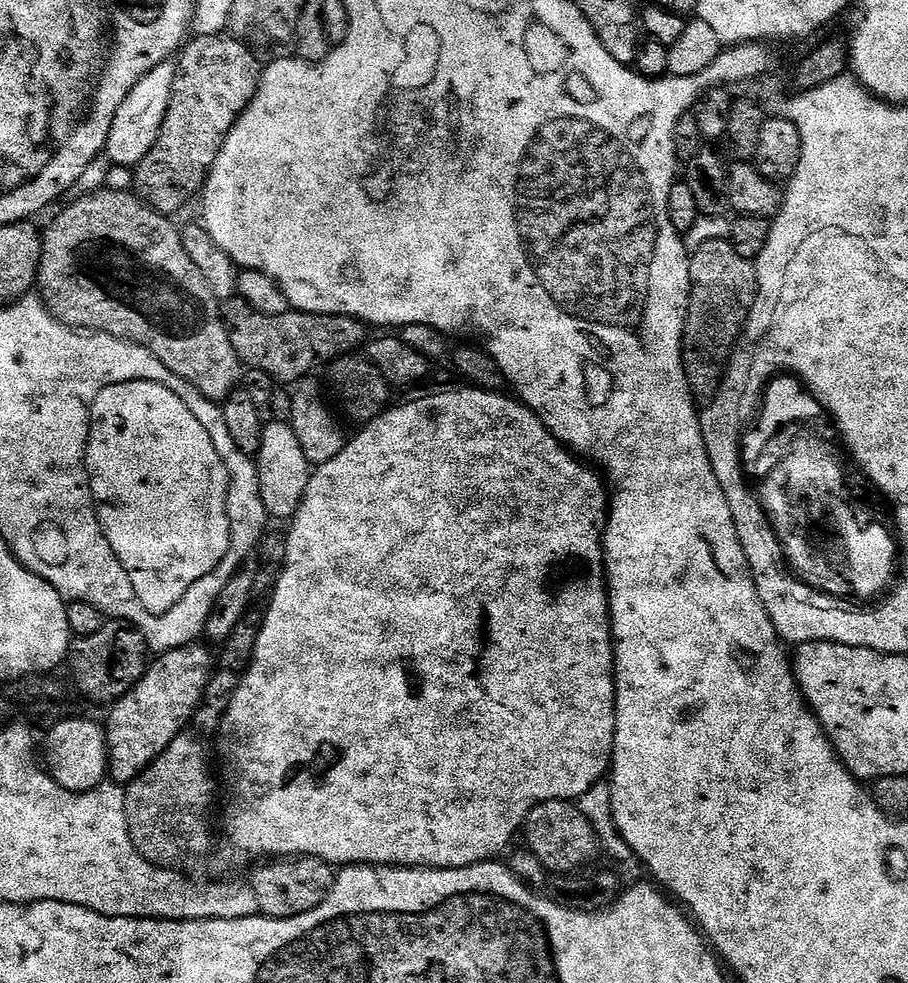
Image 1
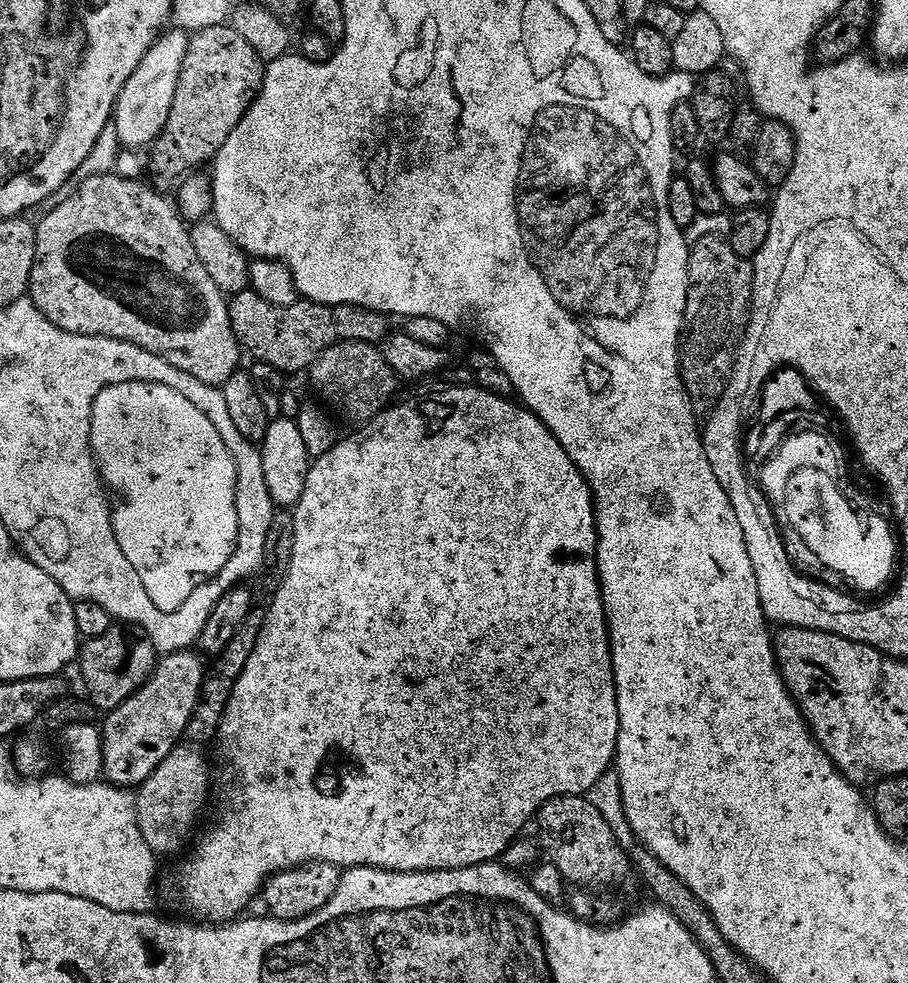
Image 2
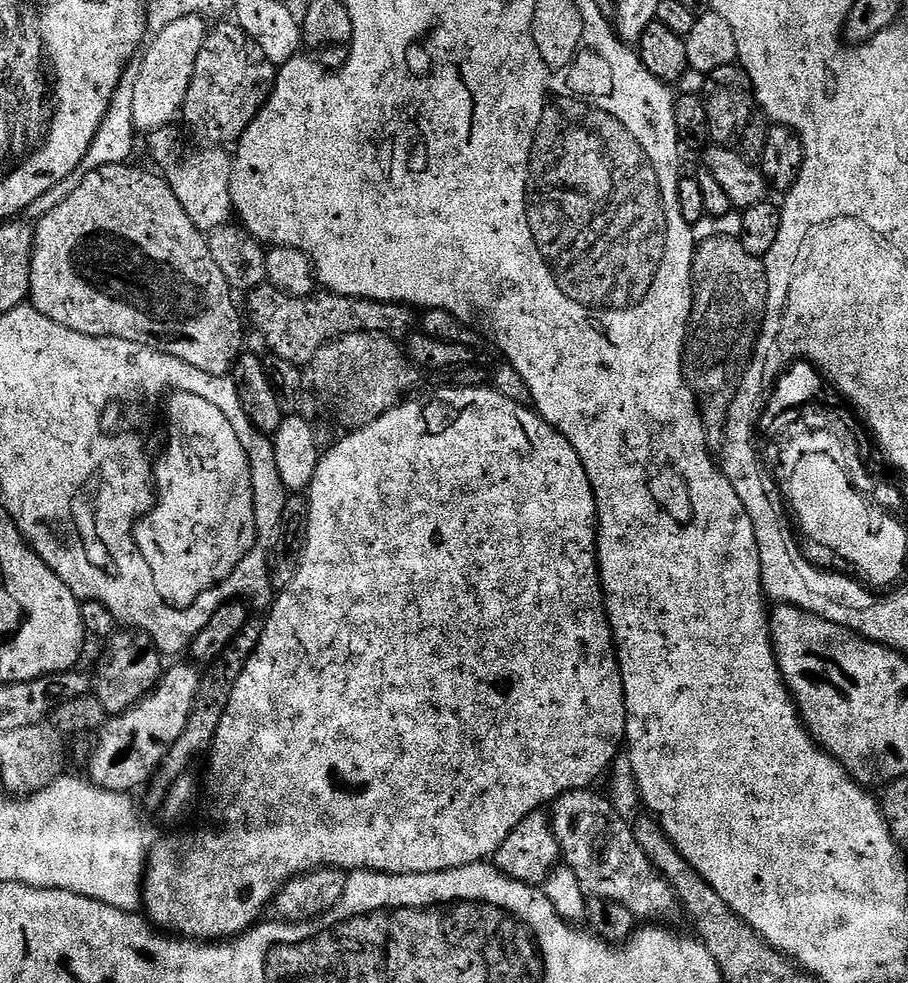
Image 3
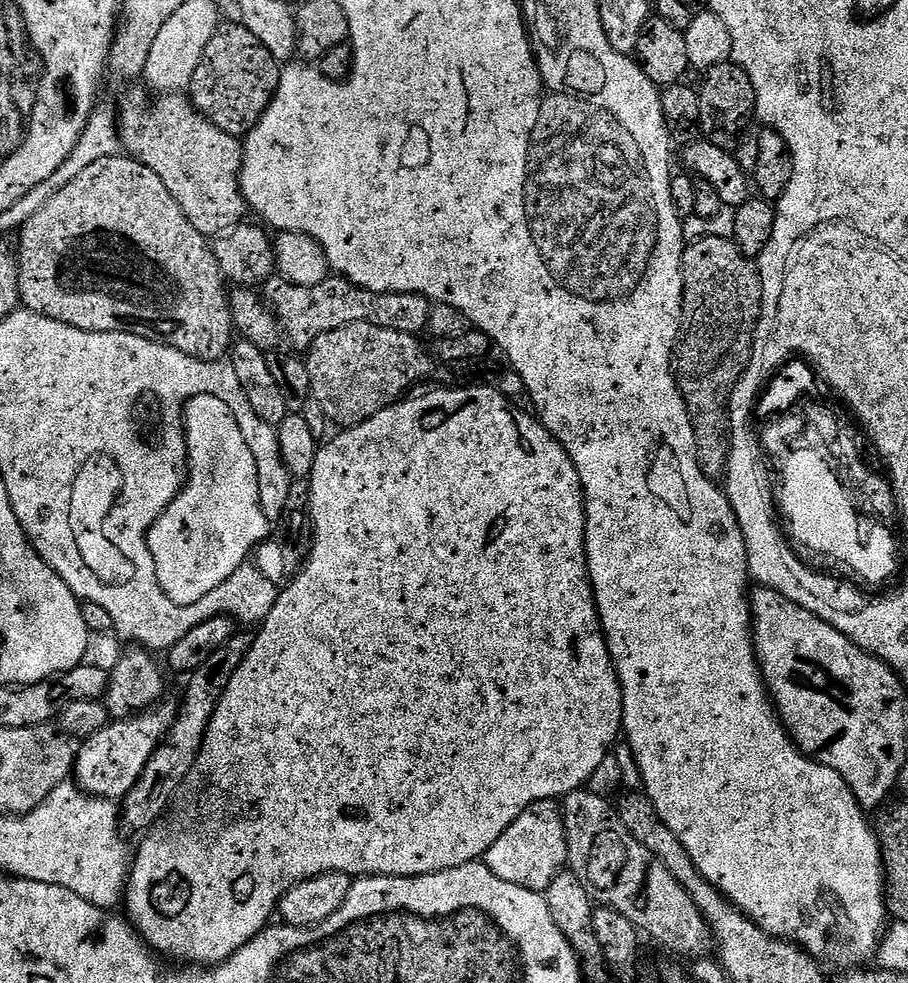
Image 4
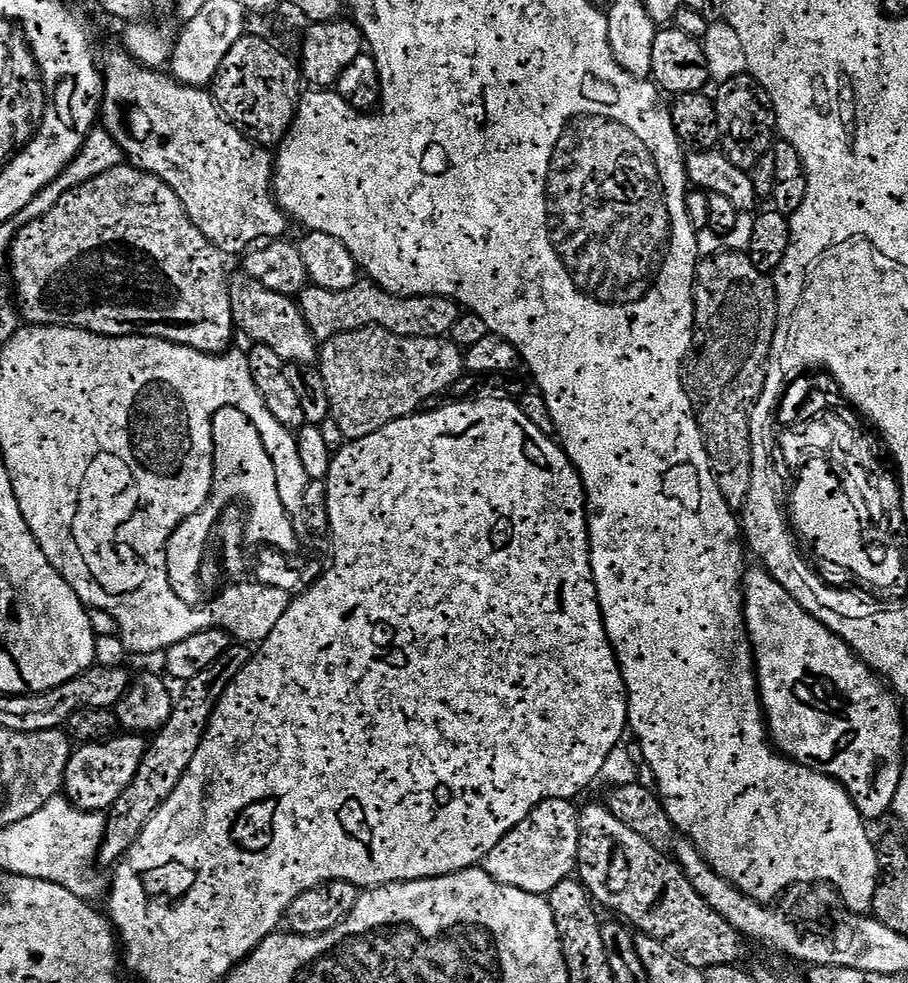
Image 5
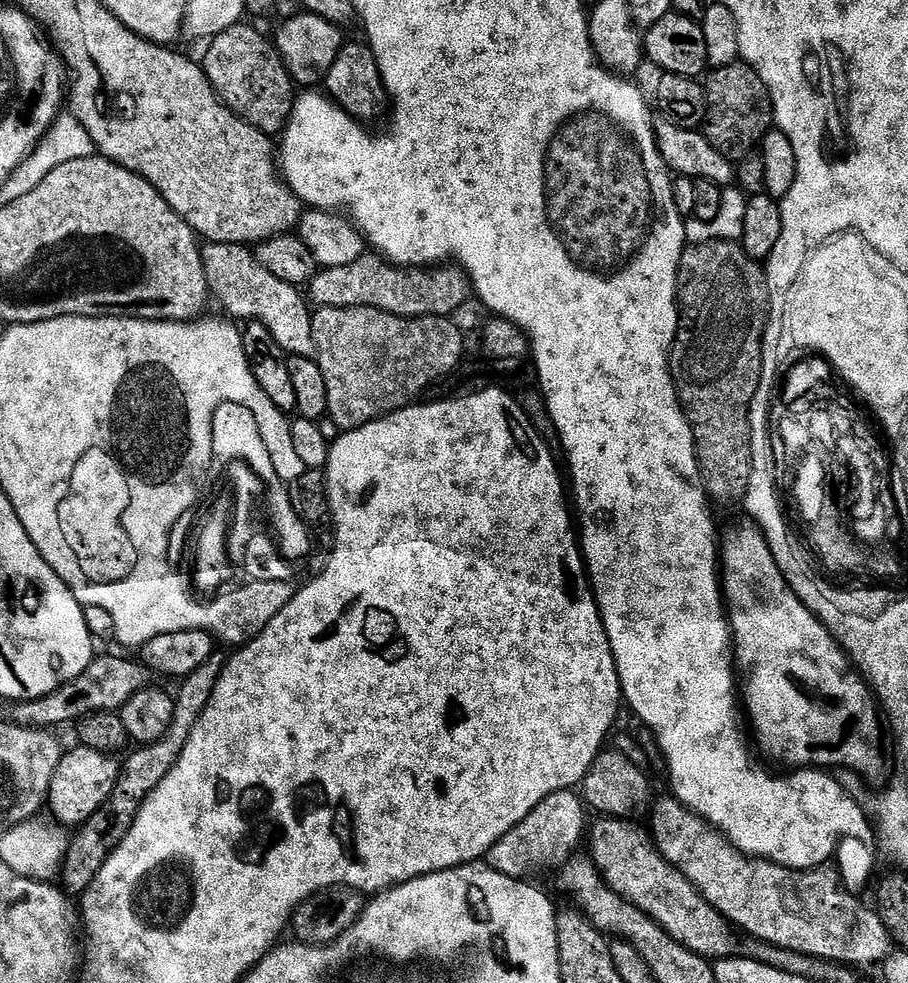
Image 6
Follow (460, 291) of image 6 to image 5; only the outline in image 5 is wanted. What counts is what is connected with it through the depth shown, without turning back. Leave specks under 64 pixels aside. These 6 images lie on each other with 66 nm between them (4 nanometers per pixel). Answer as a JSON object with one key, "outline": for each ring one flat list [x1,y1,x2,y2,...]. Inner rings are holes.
{"outline":[[360,278,353,288,344,288,341,292,334,292,338,290,329,290,324,286,308,286,301,296,298,296,298,305,303,313,305,321,312,322,312,319,324,320,327,316,336,316,339,312,361,312,364,316,369,316,369,321,383,325,384,328,395,328,397,330,407,329,407,324,420,324,432,312,433,297,428,294,401,294,396,290,389,290,381,288,375,281]]}

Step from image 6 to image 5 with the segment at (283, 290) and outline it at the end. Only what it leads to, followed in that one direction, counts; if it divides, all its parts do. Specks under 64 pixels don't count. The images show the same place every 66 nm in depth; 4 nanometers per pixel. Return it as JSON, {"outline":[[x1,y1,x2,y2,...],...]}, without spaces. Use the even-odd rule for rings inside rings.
{"outline":[[238,274,226,284,226,293,232,311,232,323,240,328,250,340,265,344,285,362,312,362,318,356,317,341,312,341,312,332,295,299,283,296,283,291,267,288,262,282,245,274]]}

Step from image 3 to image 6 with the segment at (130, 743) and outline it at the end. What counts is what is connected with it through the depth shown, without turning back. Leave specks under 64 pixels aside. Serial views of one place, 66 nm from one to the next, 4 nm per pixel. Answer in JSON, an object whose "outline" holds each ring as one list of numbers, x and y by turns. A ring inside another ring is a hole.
{"outline":[[76,746,73,752,65,751,52,779,46,801,47,811,52,811,53,818,57,820,53,821,60,826,65,826,64,824,83,826,101,811,111,800,112,792,120,781,122,764,118,760,111,755,83,746]]}

